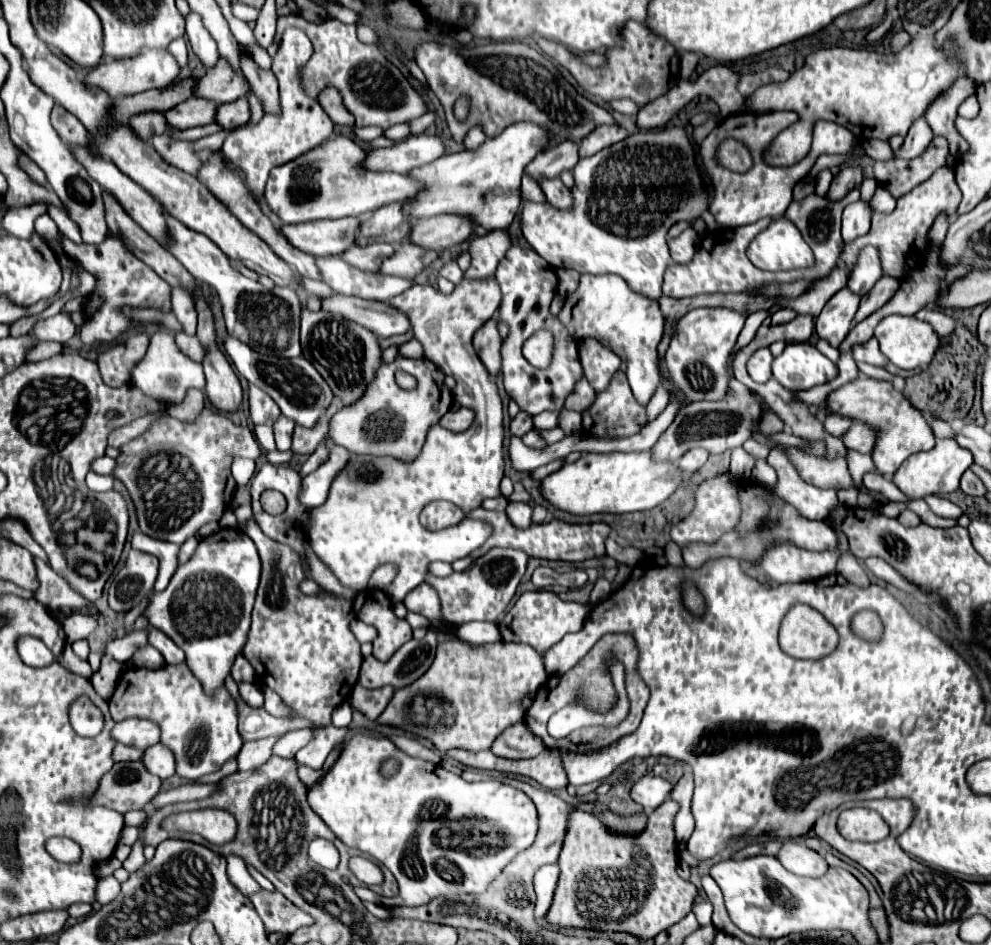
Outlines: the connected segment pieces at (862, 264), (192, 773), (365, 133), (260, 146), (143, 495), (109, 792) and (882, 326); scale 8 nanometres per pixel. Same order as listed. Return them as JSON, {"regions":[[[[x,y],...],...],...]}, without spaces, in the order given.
{"regions":[[[[866,246],[860,250],[854,272],[850,274],[848,288],[858,294],[866,294],[882,276],[882,262],[878,258],[878,250],[874,246]]],[[[166,664],[158,670],[128,668],[118,678],[108,704],[116,722],[126,718],[154,720],[154,724],[160,726],[160,744],[176,756],[176,774],[186,780],[196,780],[220,770],[220,766],[242,748],[234,698],[226,688],[206,694],[188,666]]],[[[364,127],[364,128],[354,128],[354,135],[364,141],[372,141],[377,137],[381,137],[384,131],[378,127]]],[[[286,28],[282,36],[282,46],[272,60],[272,72],[278,78],[280,84],[280,104],[282,104],[282,116],[264,114],[264,118],[254,126],[236,128],[224,142],[222,152],[228,160],[232,160],[244,174],[246,184],[256,192],[262,194],[268,174],[272,168],[282,166],[300,154],[306,154],[306,150],[312,150],[314,146],[322,144],[326,138],[334,134],[334,122],[324,112],[318,100],[308,98],[300,86],[300,68],[310,60],[312,56],[312,42],[300,28]]],[[[206,404],[194,422],[182,422],[168,416],[162,418],[162,422],[154,422],[154,426],[150,426],[150,430],[146,430],[146,434],[138,438],[138,444],[128,442],[126,446],[122,446],[112,478],[120,480],[128,488],[128,494],[136,506],[138,526],[144,534],[182,546],[204,524],[218,522],[226,512],[226,506],[232,502],[236,488],[236,482],[230,474],[232,458],[258,458],[260,454],[262,450],[254,434],[246,426],[236,426],[220,410],[214,410],[214,406]]],[[[118,762],[102,776],[90,802],[126,814],[128,810],[142,810],[158,790],[160,778],[148,774],[142,762]]],[[[886,316],[878,326],[874,336],[880,342],[880,350],[888,360],[904,370],[914,370],[918,366],[926,366],[932,362],[938,346],[940,346],[940,336],[934,332],[934,328],[928,322],[916,320],[914,316]]]]}

